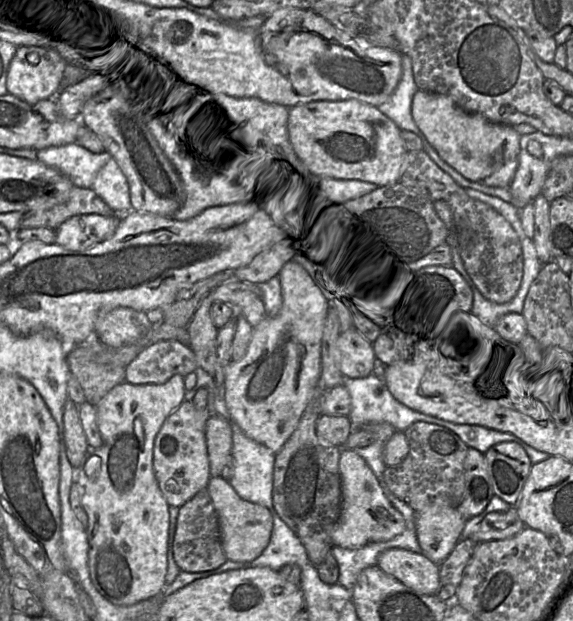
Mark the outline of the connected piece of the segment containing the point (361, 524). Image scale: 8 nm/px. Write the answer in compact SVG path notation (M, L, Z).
M343 447L339 472L342 503L339 520L330 536L333 546L359 549L369 543L391 540L406 529L404 517L387 500L376 476L361 456Z

